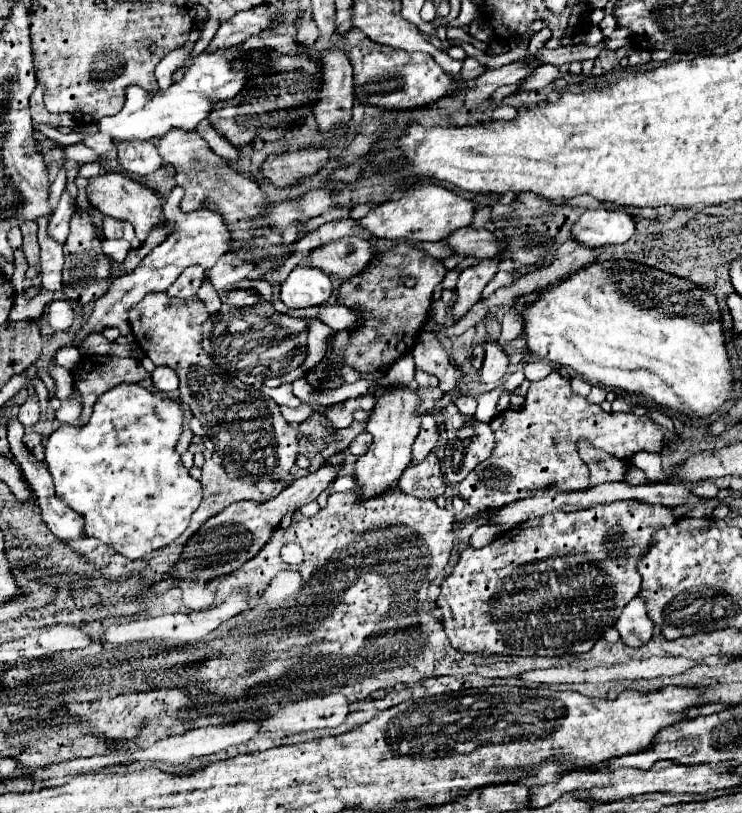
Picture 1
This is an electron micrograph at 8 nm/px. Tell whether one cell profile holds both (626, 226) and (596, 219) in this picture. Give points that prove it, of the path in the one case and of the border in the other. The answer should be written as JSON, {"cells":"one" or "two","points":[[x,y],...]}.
{"cells":"one","points":[[624,230]]}

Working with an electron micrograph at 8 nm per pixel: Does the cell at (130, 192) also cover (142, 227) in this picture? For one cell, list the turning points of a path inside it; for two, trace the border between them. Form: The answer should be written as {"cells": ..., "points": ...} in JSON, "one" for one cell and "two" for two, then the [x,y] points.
{"cells":"one","points":[[138,209]]}

